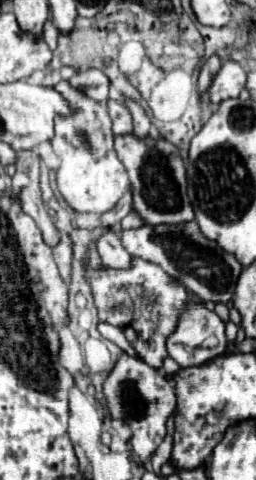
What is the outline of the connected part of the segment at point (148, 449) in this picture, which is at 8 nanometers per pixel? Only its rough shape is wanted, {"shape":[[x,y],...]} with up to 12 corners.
{"shape":[[122,352],[104,382],[110,418],[146,464],[176,408],[172,382]]}

